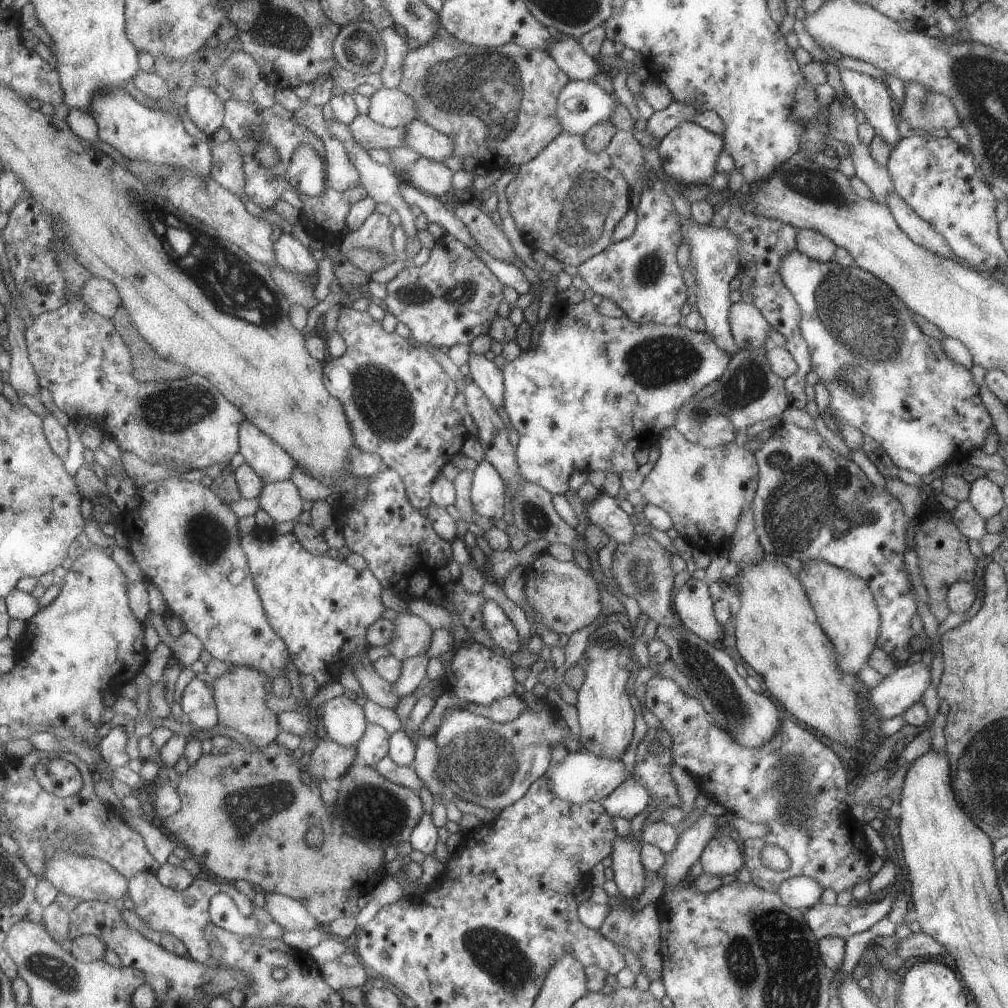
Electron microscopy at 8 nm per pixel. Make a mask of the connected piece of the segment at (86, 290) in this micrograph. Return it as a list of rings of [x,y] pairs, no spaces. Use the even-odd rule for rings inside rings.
[[[95,276],[84,284],[81,297],[91,310],[108,319],[113,319],[123,305],[118,286],[107,279]]]

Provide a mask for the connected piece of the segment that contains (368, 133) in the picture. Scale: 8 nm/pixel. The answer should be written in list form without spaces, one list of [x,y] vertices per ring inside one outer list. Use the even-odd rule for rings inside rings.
[[[369,113],[359,115],[349,125],[349,128],[355,140],[366,151],[378,148],[396,149],[397,147],[409,147],[406,146],[407,127],[389,128],[383,126],[375,122],[369,116]]]

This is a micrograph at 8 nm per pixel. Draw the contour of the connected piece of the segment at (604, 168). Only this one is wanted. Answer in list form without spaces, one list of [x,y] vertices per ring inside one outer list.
[[[562,132],[537,158],[516,169],[515,178],[507,185],[505,193],[522,238],[526,237],[535,250],[550,254],[563,265],[577,268],[613,242],[611,234],[630,209],[630,186],[609,156],[604,150],[597,154],[587,150],[583,146],[583,136],[571,132]]]

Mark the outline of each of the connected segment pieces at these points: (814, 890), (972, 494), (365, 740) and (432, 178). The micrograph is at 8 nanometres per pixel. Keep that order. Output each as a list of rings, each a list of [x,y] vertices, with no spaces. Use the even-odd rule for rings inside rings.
[[[797,876],[783,880],[776,890],[781,896],[781,902],[793,910],[807,910],[813,904],[819,902],[823,890],[819,888],[819,884],[811,878],[805,876]]]
[[[986,477],[977,478],[970,484],[968,502],[984,521],[997,515],[1004,507],[999,486]]]
[[[369,723],[358,744],[358,760],[367,766],[377,766],[383,758],[390,756],[391,735],[383,726]]]
[[[421,157],[406,178],[418,189],[438,198],[453,190],[453,174],[455,172],[442,162]]]

